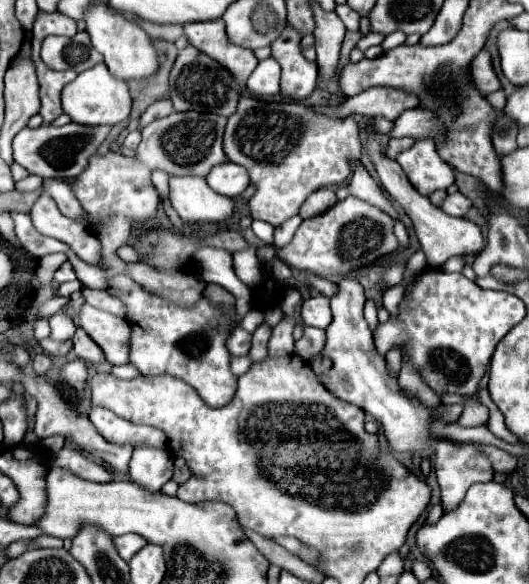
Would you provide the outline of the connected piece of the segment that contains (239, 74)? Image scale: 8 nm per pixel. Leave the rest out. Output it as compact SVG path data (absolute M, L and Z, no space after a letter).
M221 19L185 25L183 29L193 47L209 55L211 59L215 59L223 69L231 73L237 85L245 87L247 77L257 67L257 59L253 51L229 43L227 33L225 33L225 23Z

